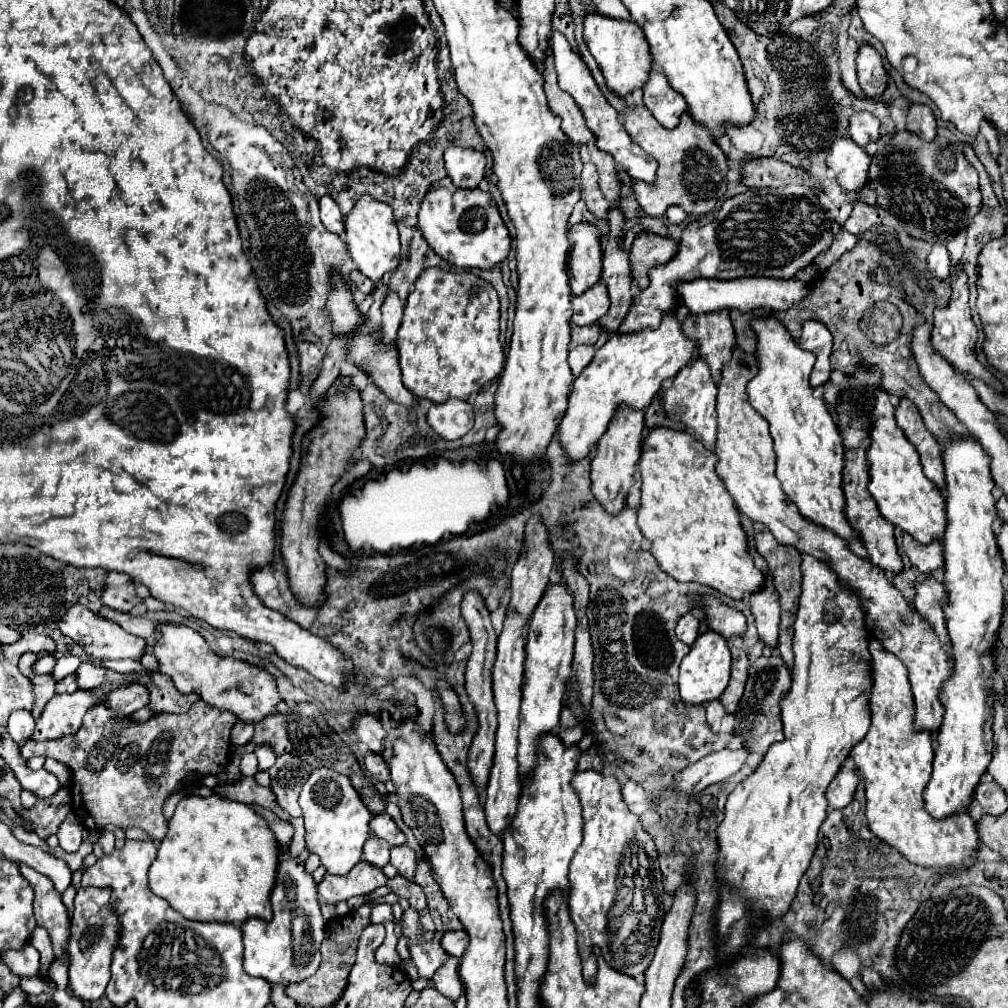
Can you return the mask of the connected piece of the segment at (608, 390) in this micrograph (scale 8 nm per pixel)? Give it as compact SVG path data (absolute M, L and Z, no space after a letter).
M667 313L657 329L643 329L629 335L613 335L595 351L593 361L573 381L569 407L559 425L561 445L575 461L587 457L607 431L617 405L627 403L633 409L645 409L659 393L665 379L675 377L695 355L697 341L689 339L675 315Z

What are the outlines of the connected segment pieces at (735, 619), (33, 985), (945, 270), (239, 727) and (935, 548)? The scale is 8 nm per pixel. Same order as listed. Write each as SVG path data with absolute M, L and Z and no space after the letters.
M703 599L701 607L705 613L705 621L709 623L709 629L721 633L727 639L733 635L743 635L747 623L745 623L745 615L741 611L721 605L715 599Z
M38 977L22 978L21 985L19 985L19 987L21 987L21 989L23 989L23 991L29 995L46 993L52 996L57 990L57 987L53 981L45 983L45 981L39 979Z
M935 243L929 257L927 257L927 263L929 263L929 271L933 275L937 275L939 279L947 279L949 277L949 267L951 267L951 261L949 261L949 253L945 249L943 243Z
M237 721L233 731L231 731L231 741L233 745L247 745L253 737L253 723L243 723L243 721Z
M905 535L905 539L903 539L903 551L909 555L911 563L921 573L933 573L933 571L937 571L937 569L941 569L945 565L943 545L939 541L931 543L929 547L923 547L911 535Z

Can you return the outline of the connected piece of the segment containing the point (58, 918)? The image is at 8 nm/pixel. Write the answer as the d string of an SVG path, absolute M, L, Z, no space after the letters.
M17 863L17 867L19 867L21 875L35 889L33 913L35 913L37 925L47 927L53 947L55 947L55 957L59 959L63 955L63 947L69 943L69 917L67 917L67 909L61 901L61 895L51 885L51 879L43 877L41 873L33 871L31 867L27 867L23 863Z

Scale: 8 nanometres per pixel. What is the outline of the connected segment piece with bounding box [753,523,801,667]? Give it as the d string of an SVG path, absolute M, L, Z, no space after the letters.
M753 523L755 529L755 549L757 553L767 561L769 571L773 575L773 585L779 591L781 599L781 633L779 633L779 653L781 657L787 661L789 667L793 667L793 649L791 649L791 641L793 641L793 623L797 617L797 603L799 603L799 595L801 595L801 555L799 551L795 551L789 545L779 543L773 533L763 525L763 523Z

